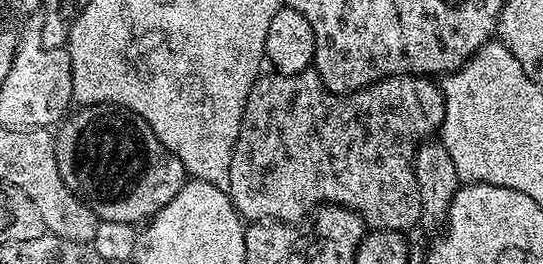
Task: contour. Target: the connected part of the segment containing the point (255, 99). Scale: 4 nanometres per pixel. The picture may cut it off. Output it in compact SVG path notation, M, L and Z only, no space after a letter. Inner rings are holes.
M314 68L302 70L296 74L277 74L274 72L260 73L251 86L249 96L245 100L245 112L241 120L241 132L237 136L237 144L233 148L233 160L229 160L229 184L225 187L231 195L231 202L239 217L248 223L256 222L302 222L316 208L330 204L344 206L357 212L364 223L372 230L401 230L411 232L414 226L420 225L421 196L417 192L417 176L415 175L415 153L424 142L432 137L431 134L440 129L445 120L445 100L438 81L418 74L399 74L396 78L383 78L380 82L361 88L352 94L334 94L325 88Z

